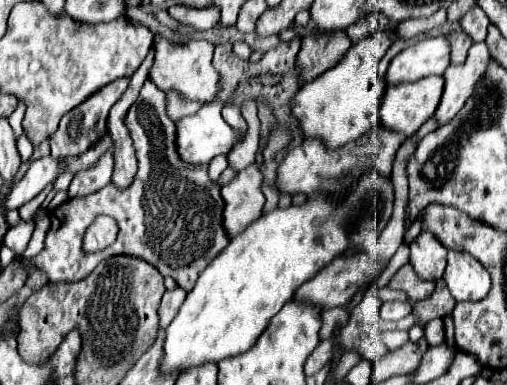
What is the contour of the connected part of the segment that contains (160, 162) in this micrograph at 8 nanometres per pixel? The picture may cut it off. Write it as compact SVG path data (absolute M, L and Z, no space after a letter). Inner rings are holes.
M150 78L144 82L138 100L130 106L124 122L138 156L138 174L132 186L120 190L114 184L108 184L86 198L70 198L52 210L52 224L44 250L32 258L30 264L34 264L36 270L42 270L50 282L78 282L88 276L100 260L114 254L130 254L154 264L164 276L172 276L180 288L190 292L202 268L206 268L230 242L222 228L224 202L218 194L218 184L210 182L206 166L192 166L180 160L174 148L176 126L166 114L166 94L152 84ZM100 214L116 220L118 238L102 252L84 252L84 230Z

